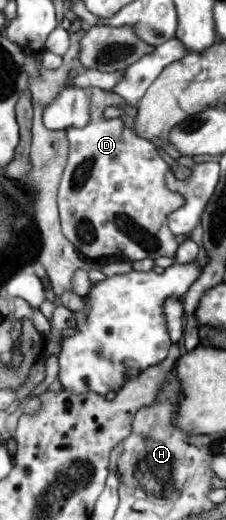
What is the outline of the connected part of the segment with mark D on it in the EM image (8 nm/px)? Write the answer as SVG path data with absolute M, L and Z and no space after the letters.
M94 88L90 90L90 98L92 98L90 122L84 128L68 128L70 154L58 192L58 208L64 236L78 248L78 252L96 260L114 254L122 254L132 262L142 258L154 260L158 256L174 258L178 250L178 238L172 236L168 228L168 214L182 206L184 198L182 194L174 194L172 190L166 188L166 174L170 166L164 162L158 148L150 140L136 136L120 120L108 120L103 117L103 111L107 106L124 103L122 97Z

